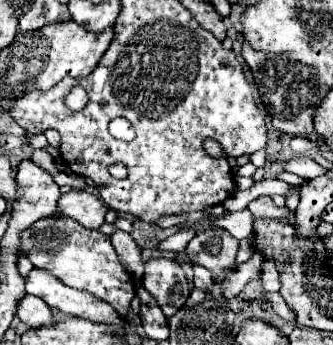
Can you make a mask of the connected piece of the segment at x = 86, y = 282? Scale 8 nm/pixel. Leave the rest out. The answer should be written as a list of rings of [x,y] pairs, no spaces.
[[[45,217],[23,233],[23,247],[29,247],[29,259],[37,269],[53,273],[61,283],[87,291],[95,299],[109,303],[119,317],[127,317],[129,303],[135,297],[135,285],[127,269],[121,265],[111,239],[101,231],[87,229],[71,217]]]

